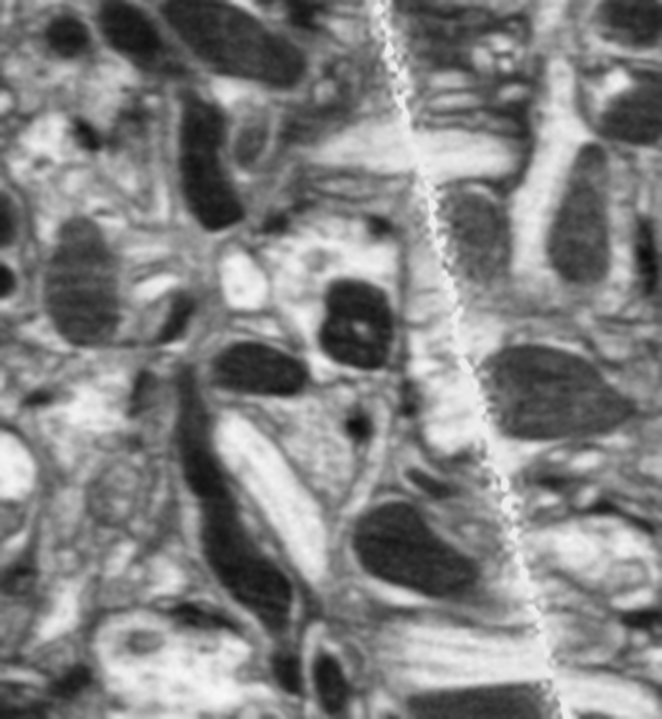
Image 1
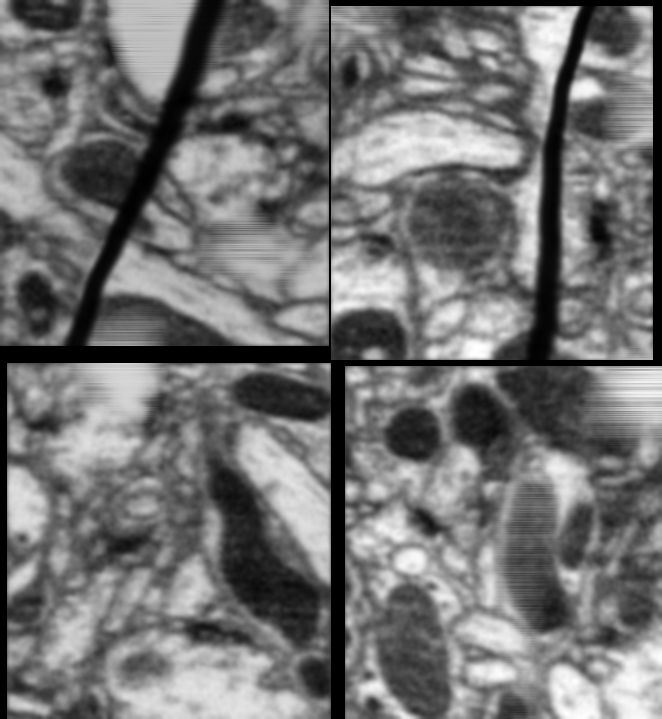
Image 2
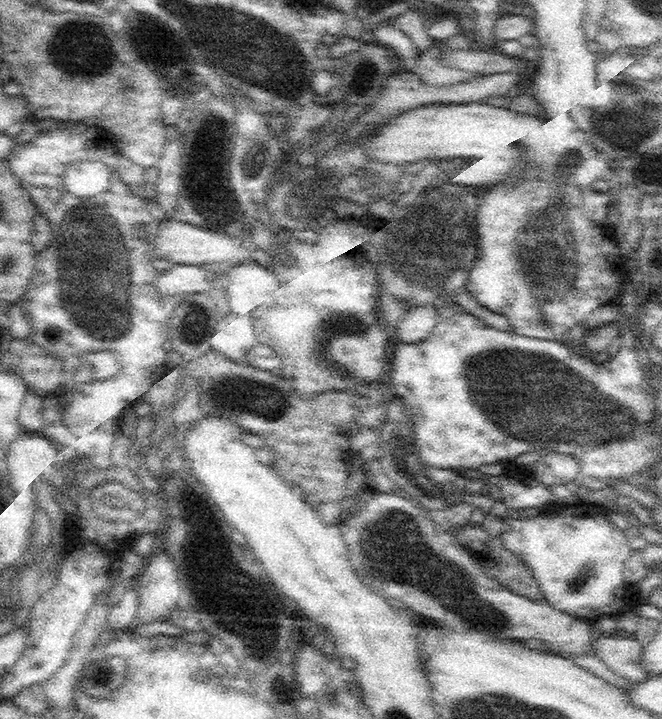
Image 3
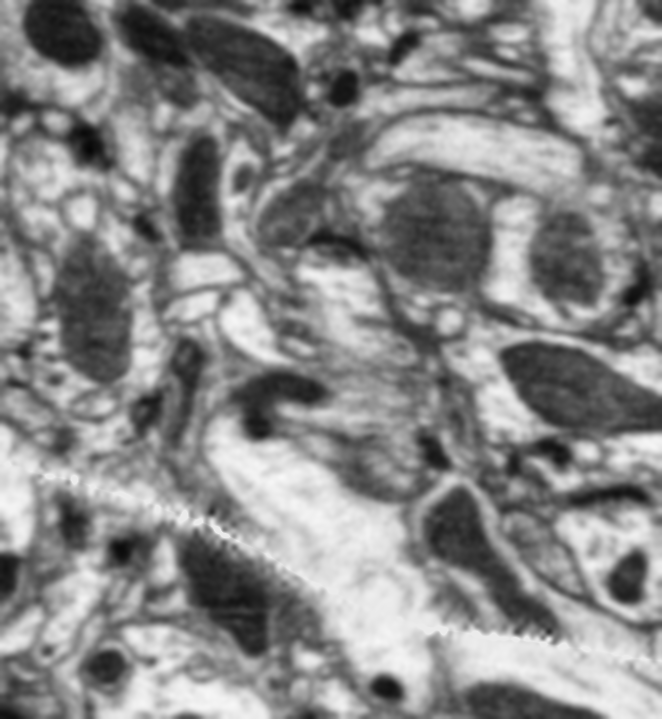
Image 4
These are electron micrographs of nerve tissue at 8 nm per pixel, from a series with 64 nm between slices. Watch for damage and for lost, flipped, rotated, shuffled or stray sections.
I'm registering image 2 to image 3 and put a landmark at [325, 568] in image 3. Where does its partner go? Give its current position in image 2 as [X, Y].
[32, 187]

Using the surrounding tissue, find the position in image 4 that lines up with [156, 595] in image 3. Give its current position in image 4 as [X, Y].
[156, 587]

